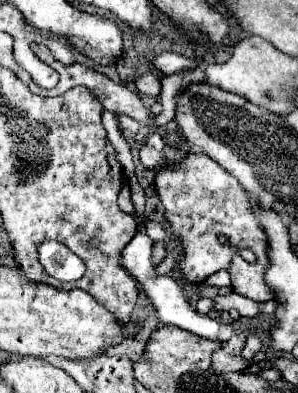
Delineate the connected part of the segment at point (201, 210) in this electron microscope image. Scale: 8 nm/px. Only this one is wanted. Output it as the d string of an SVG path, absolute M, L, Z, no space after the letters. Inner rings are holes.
M190 152L184 158L160 168L154 178L154 188L164 206L164 216L172 228L172 234L180 240L182 258L178 260L178 270L188 282L200 284L206 276L218 270L228 270L236 294L256 302L268 302L274 298L268 286L264 286L264 270L268 264L266 236L250 210L250 196L240 188L232 174L220 168L220 164L206 154ZM218 234L228 234L230 244L220 244L216 238ZM236 248L250 248L256 254L256 262L248 264L242 260L234 252Z

